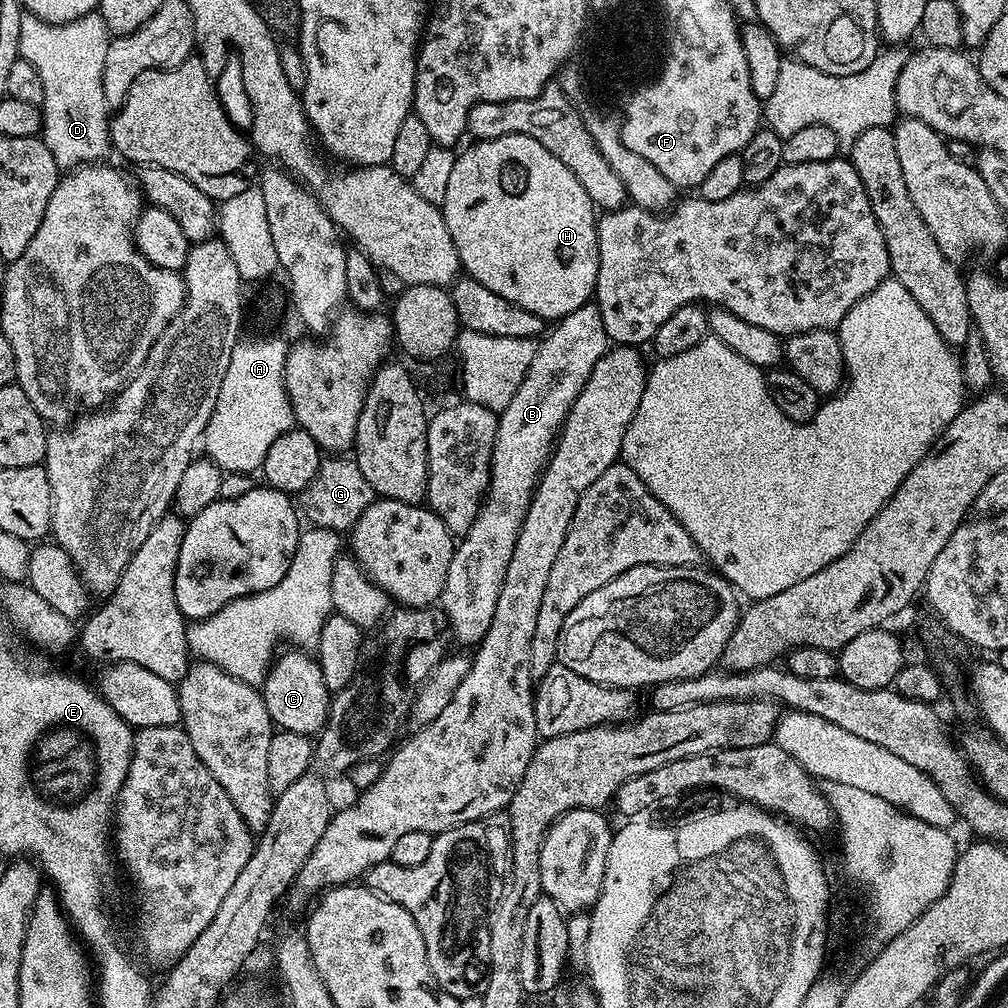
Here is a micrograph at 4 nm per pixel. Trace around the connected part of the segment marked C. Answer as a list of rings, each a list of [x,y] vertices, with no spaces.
[[[304,650],[288,651],[292,652],[281,651],[273,659],[272,666],[264,677],[262,695],[266,702],[266,710],[279,731],[312,738],[328,721],[330,693],[326,682],[322,682],[322,670],[315,659]]]

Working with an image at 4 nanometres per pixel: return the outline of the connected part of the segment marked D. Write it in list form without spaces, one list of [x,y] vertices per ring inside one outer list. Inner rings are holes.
[[[99,11],[65,24],[48,24],[37,16],[20,17],[19,55],[42,78],[42,139],[62,170],[105,159],[110,152],[110,109],[102,98],[102,66],[110,33]]]

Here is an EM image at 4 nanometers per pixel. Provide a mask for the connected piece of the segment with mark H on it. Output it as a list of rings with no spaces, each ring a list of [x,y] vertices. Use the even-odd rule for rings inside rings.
[[[526,134],[481,140],[471,146],[457,155],[442,205],[461,269],[486,290],[494,290],[498,298],[506,298],[506,302],[514,302],[514,306],[522,306],[546,322],[560,320],[589,303],[598,278],[598,212],[582,190],[582,182],[542,142]]]

